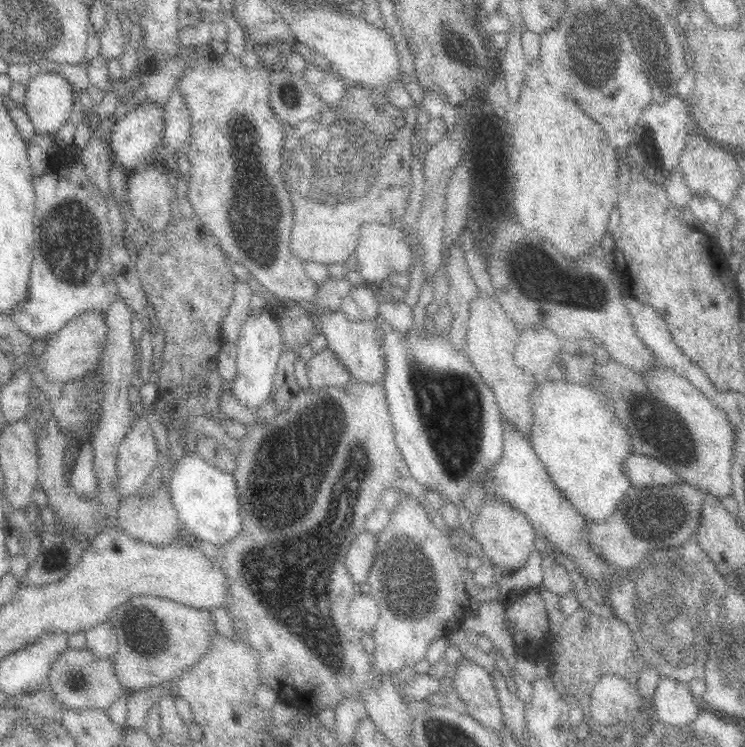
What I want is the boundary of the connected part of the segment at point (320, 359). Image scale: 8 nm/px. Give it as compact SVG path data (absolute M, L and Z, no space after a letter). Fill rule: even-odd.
M328 349L313 354L305 363L309 391L315 393L325 386L344 387L349 383L349 376L344 367L338 365L334 355Z

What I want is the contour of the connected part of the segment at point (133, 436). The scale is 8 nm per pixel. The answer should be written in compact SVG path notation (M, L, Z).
M146 416L133 422L128 437L122 441L118 454L118 489L120 498L141 488L146 478L159 466L160 446L154 438Z

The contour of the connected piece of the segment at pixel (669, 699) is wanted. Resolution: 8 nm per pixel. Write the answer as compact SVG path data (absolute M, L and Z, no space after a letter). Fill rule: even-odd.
M662 676L654 692L659 722L672 728L692 726L700 718L696 687L693 682Z

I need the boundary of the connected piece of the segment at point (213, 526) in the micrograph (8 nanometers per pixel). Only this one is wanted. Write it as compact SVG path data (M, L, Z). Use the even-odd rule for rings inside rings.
M186 452L171 466L167 489L178 522L200 542L207 541L219 547L240 532L241 512L238 493L231 473L222 472L206 464L194 452Z

